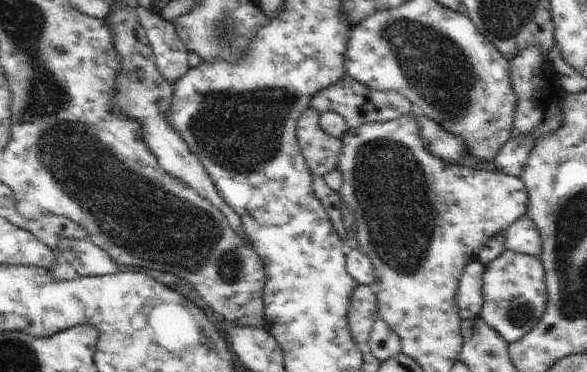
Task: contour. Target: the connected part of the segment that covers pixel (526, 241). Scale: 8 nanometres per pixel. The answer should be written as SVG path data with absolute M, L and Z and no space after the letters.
M528 215L521 216L507 228L505 247L538 258L542 254L543 242L538 227Z

